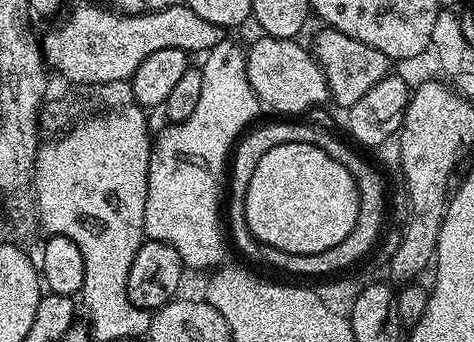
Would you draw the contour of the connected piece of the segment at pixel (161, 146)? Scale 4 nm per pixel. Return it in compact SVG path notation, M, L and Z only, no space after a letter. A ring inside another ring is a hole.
M222 40L208 50L205 63L199 66L203 93L195 112L185 122L166 125L166 130L158 138L156 135L153 142L143 212L144 234L148 241L174 247L188 269L212 269L225 260L227 240L219 208L223 206L227 163L235 143L258 121L257 113L263 110L247 80L245 56L246 51L232 46L229 40Z

